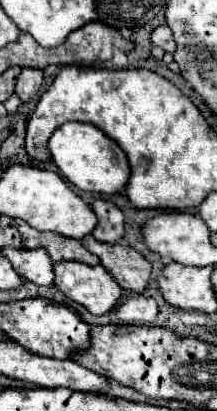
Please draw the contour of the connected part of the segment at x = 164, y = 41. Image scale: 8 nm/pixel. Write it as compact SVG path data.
M158 25L158 27L152 31L150 41L152 41L154 45L162 47L162 49L164 49L164 51L168 51L168 53L172 53L172 51L176 49L174 39L172 39L172 33L170 33L170 29L168 29L166 25Z

